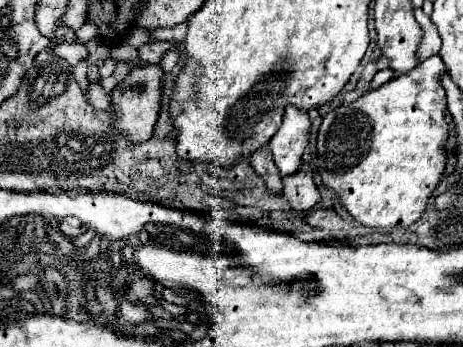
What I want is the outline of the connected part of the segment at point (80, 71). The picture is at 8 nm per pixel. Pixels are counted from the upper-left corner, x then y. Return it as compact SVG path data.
M81 62L79 66L75 66L73 74L75 74L75 78L77 78L77 84L79 84L85 100L89 102L89 94L87 94L87 62Z

